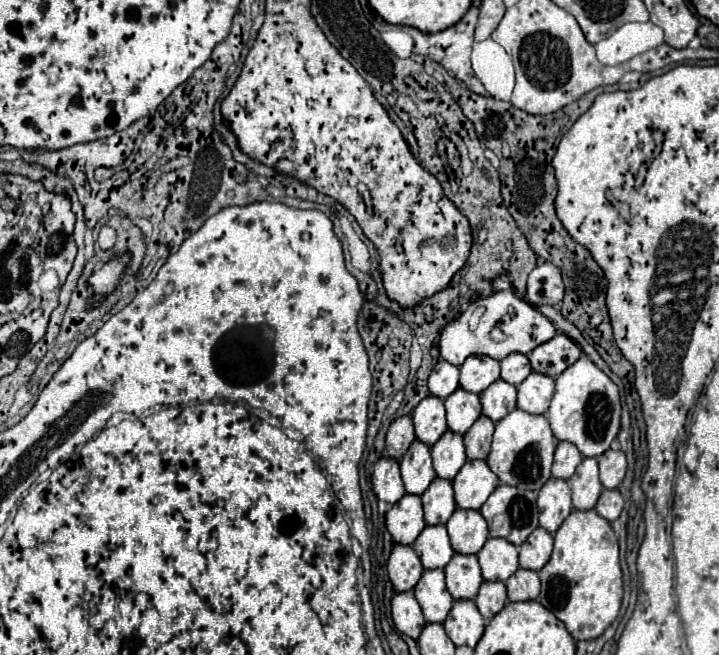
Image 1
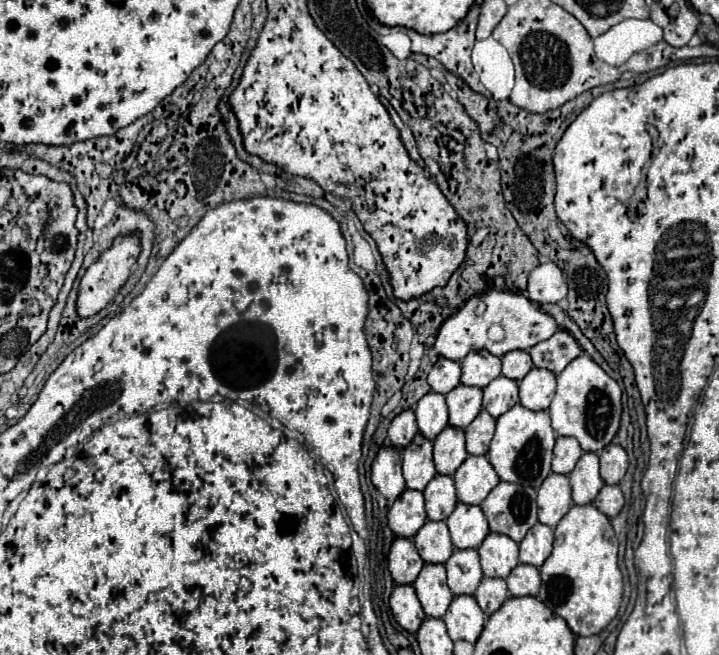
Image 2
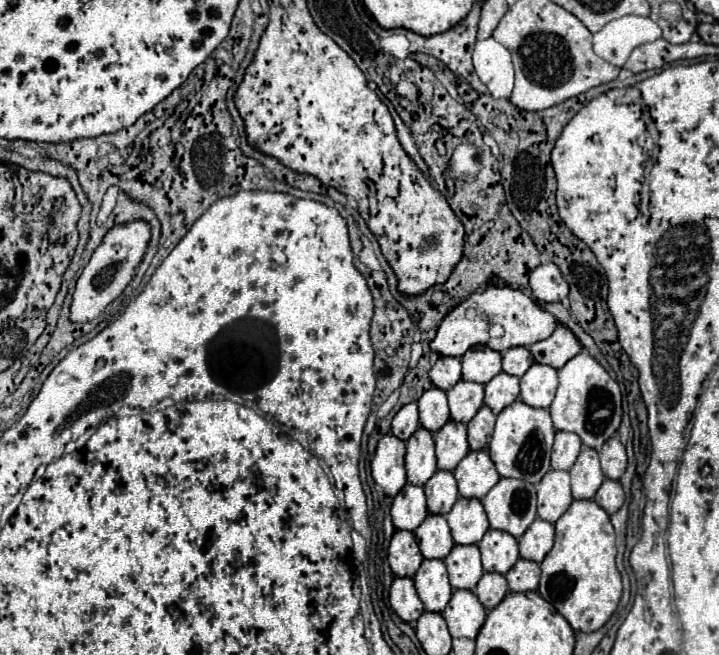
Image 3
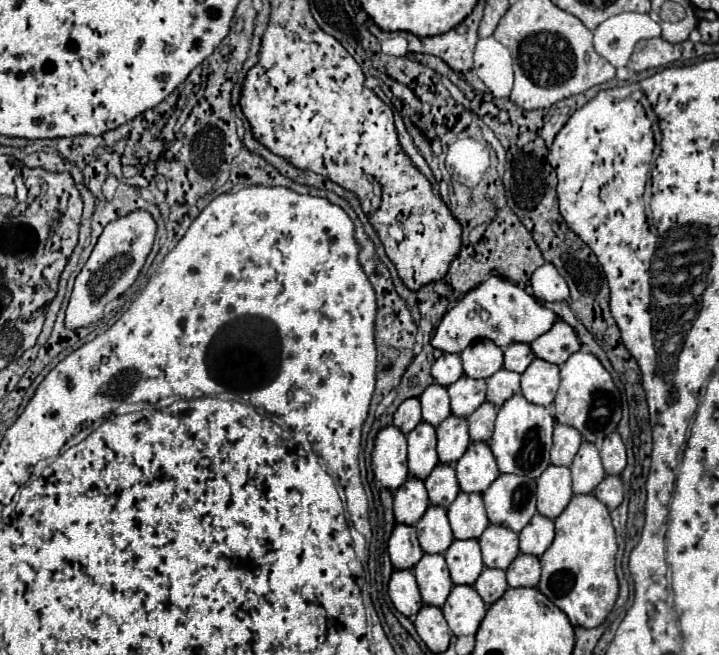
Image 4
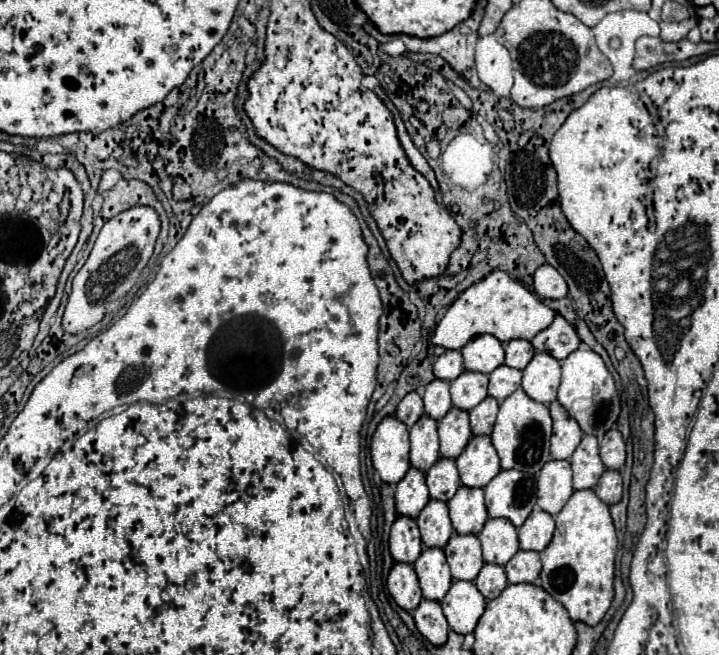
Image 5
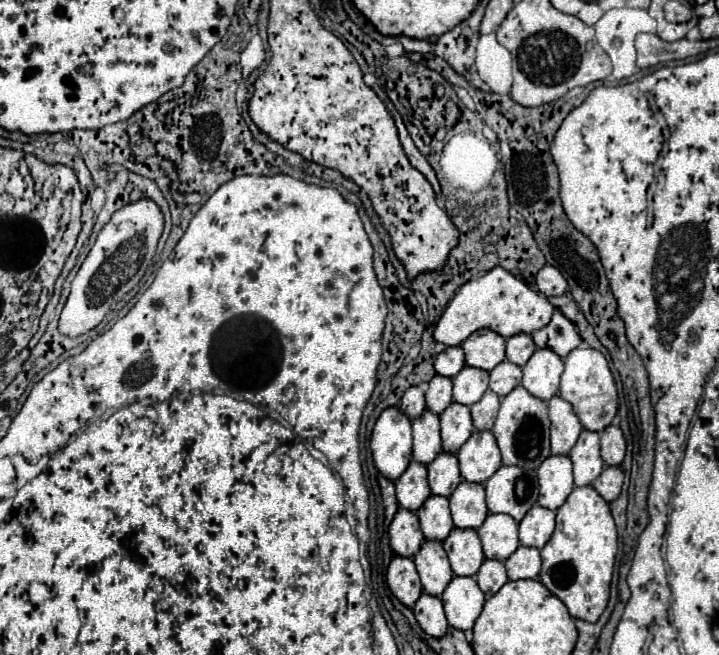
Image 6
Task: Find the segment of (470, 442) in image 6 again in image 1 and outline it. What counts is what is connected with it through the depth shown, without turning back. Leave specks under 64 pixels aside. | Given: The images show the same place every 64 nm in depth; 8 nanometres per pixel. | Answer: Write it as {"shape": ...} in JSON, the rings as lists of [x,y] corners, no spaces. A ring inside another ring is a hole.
{"shape":[[[466,460],[452,480],[456,504],[466,510],[478,510],[488,496],[498,488],[500,480],[490,470],[486,460]]]}

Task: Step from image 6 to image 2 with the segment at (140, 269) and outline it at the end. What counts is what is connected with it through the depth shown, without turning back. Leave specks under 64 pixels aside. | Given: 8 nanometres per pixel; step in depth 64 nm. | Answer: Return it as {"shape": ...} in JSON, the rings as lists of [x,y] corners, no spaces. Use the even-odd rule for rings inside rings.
{"shape":[[[132,232],[132,234],[124,234],[120,236],[120,242],[112,244],[108,250],[104,250],[86,270],[86,274],[80,278],[80,286],[78,286],[78,298],[76,298],[76,314],[80,318],[90,318],[94,314],[98,314],[102,308],[106,308],[114,296],[120,292],[120,288],[126,284],[132,266],[136,264],[140,256],[140,234]]]}

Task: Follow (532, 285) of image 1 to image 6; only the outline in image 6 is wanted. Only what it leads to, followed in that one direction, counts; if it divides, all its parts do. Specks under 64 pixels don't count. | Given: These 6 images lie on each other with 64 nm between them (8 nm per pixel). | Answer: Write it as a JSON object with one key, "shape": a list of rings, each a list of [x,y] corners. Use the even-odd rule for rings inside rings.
{"shape":[[[546,264],[544,268],[540,268],[538,276],[536,276],[536,286],[542,294],[546,296],[558,296],[558,294],[564,294],[568,284],[564,280],[564,276],[550,264]]]}

